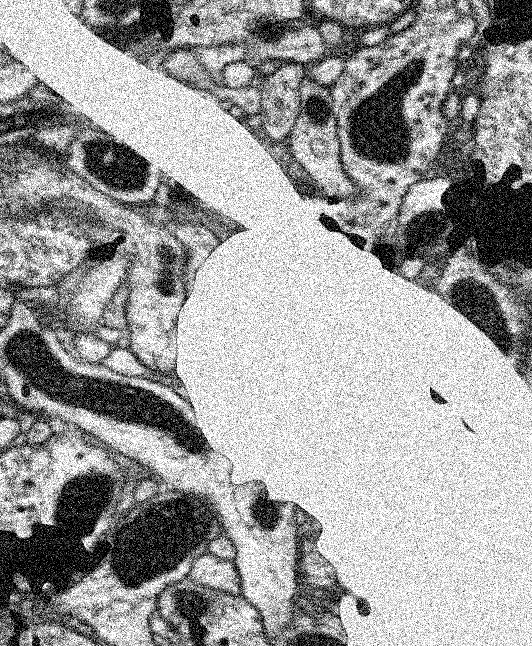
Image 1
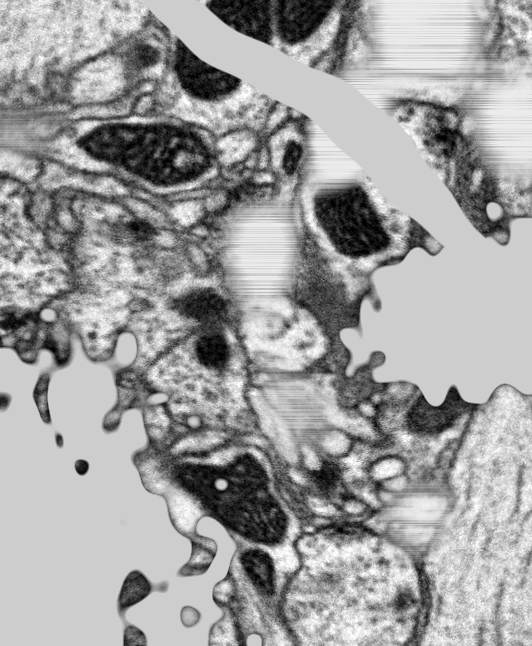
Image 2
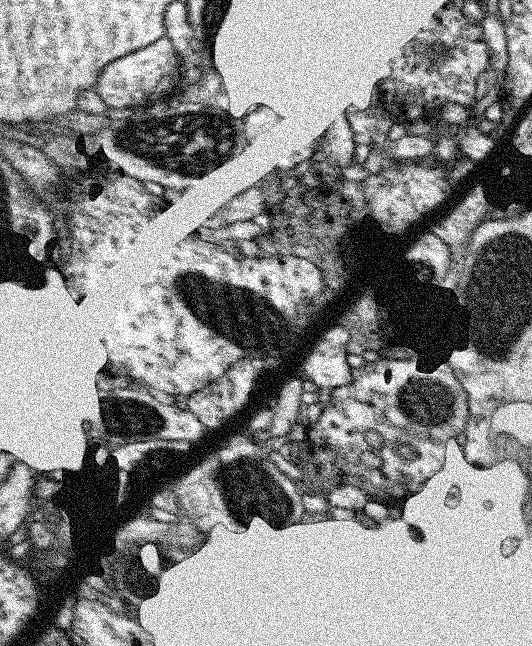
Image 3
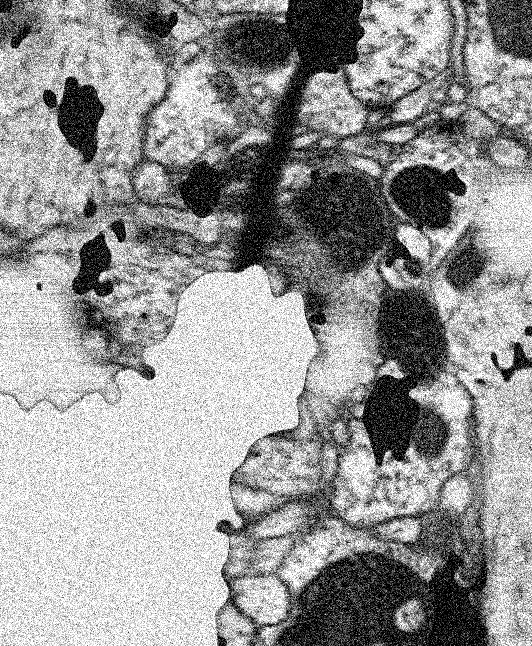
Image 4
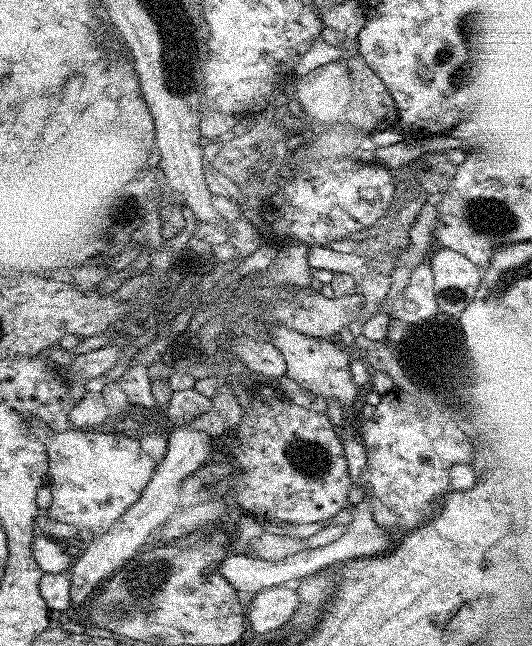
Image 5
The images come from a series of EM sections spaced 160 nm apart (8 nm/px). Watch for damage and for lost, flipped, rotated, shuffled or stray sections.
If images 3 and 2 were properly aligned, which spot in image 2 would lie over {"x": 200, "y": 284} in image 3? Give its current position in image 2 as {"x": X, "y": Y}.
{"x": 166, "y": 276}

